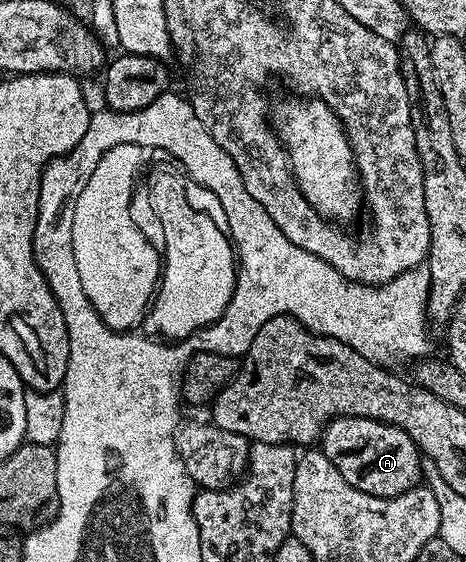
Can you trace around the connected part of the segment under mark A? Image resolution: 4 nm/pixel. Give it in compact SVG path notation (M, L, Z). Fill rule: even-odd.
M338 416L327 424L320 437L320 451L340 470L340 478L364 494L392 498L419 487L424 456L412 438L394 424L363 416Z

